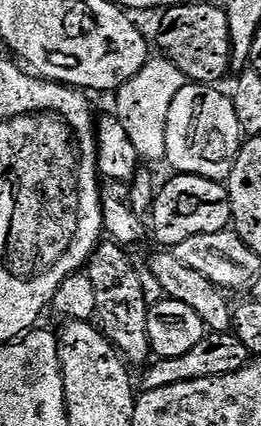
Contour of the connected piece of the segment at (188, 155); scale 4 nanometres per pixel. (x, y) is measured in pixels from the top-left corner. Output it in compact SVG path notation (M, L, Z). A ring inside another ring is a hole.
M184 84L170 107L166 135L168 157L176 157L177 170L223 182L232 173L241 144L240 121L231 99L220 97L219 91L208 85Z

